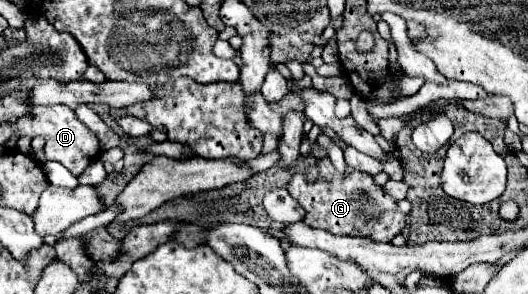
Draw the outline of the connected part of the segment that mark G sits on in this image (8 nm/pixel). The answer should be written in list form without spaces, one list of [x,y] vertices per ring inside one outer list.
[[[327,157],[319,161],[319,181],[307,183],[307,179],[303,179],[303,175],[293,175],[291,181],[287,183],[287,191],[305,209],[303,221],[307,225],[317,227],[317,229],[325,229],[335,235],[353,235],[353,237],[375,239],[375,241],[391,241],[397,233],[401,233],[401,229],[407,223],[407,215],[403,215],[397,209],[397,203],[389,195],[385,195],[379,185],[373,183],[371,175],[367,175],[363,171],[351,171],[351,169],[347,169],[347,173],[339,173]]]

